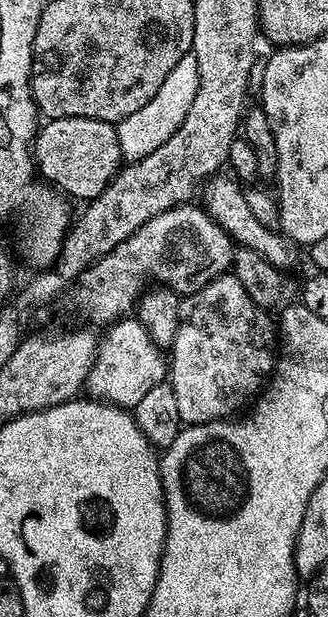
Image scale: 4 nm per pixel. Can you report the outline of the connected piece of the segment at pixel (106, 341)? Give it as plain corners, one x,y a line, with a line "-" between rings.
123,317
109,328
110,331
105,336
101,336
98,345
98,356
94,358
92,369
86,378
85,394
89,398
97,399
100,403
110,403
114,407
125,407
133,409
140,405
144,396
153,389
154,386
167,382
168,379
168,359
163,348
157,347
149,336
148,330
136,317

